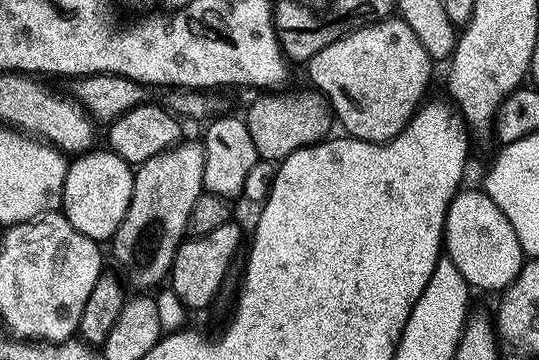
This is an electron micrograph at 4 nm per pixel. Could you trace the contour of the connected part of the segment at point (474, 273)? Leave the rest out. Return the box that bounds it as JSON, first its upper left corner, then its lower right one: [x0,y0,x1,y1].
[442,188,521,291]

